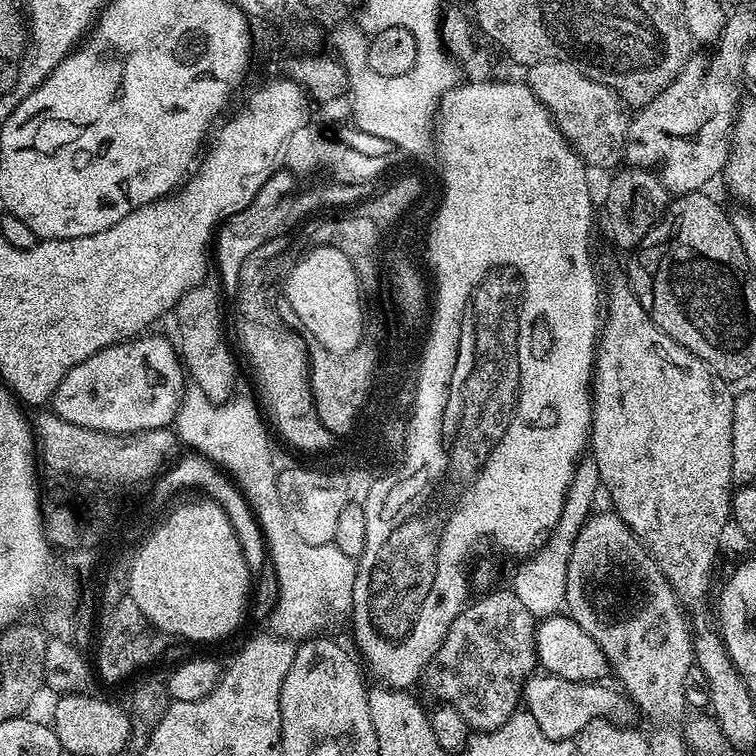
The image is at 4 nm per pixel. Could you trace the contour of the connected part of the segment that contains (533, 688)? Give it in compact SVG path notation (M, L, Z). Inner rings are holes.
M533 674L524 685L523 703L529 716L533 716L542 726L542 734L552 740L571 740L579 737L580 732L595 720L615 720L625 726L631 725L636 716L636 704L628 696L615 692L604 682L594 684L572 684L557 676Z

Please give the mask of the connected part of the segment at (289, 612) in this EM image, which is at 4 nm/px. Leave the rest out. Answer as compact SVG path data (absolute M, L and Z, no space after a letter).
M192 390L184 397L180 405L180 415L176 417L174 424L178 429L178 440L181 445L189 444L193 453L205 456L207 460L213 460L219 468L223 468L233 480L236 486L246 498L246 502L252 508L260 529L264 531L264 543L270 563L278 574L278 606L270 617L271 631L277 636L283 636L285 640L303 642L315 637L332 618L340 620L352 611L352 599L354 598L354 582L356 581L357 561L347 556L335 542L322 546L310 546L292 528L290 518L282 506L282 498L278 494L278 467L272 461L272 448L268 445L269 429L260 425L260 416L256 413L255 399L239 400L221 406L213 402L199 391Z

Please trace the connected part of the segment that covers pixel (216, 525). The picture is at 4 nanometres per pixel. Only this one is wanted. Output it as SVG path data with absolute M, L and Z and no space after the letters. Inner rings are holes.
M207 498L197 499L197 504L184 504L157 532L153 531L148 537L148 548L142 549L140 560L136 560L132 572L132 592L136 595L136 600L140 600L140 608L143 612L148 612L152 620L160 620L162 630L168 633L169 637L181 636L184 640L220 640L223 636L228 636L240 624L240 619L246 616L246 605L250 600L250 573L246 566L246 558L242 554L240 540L234 534L234 526L230 526L230 518L217 506L213 500Z

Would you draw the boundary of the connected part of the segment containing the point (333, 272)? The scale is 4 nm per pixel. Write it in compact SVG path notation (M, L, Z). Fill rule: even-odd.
M313 247L298 264L292 268L288 276L287 300L301 319L302 329L312 340L324 340L324 345L340 353L340 348L352 348L356 345L356 336L360 336L360 312L356 312L356 280L352 280L352 268L348 268L348 260L340 256L340 250L327 247Z

